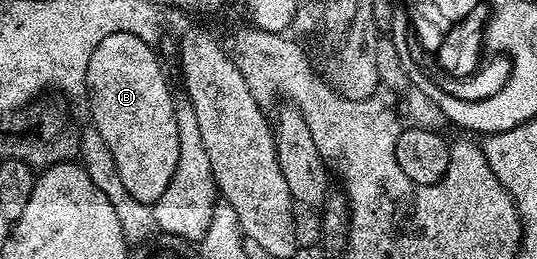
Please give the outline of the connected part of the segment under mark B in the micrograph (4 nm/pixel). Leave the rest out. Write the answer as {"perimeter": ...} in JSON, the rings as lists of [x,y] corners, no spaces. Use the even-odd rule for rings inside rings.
{"perimeter":[[[116,34],[103,40],[103,86],[93,86],[87,91],[89,110],[93,113],[92,125],[97,127],[99,136],[105,147],[115,160],[115,168],[119,168],[119,177],[123,179],[123,188],[135,196],[143,204],[152,206],[167,192],[167,184],[171,184],[171,176],[175,176],[175,164],[179,164],[179,124],[173,107],[174,91],[169,91],[169,82],[161,71],[161,62],[150,43],[139,40],[134,34]]]}

